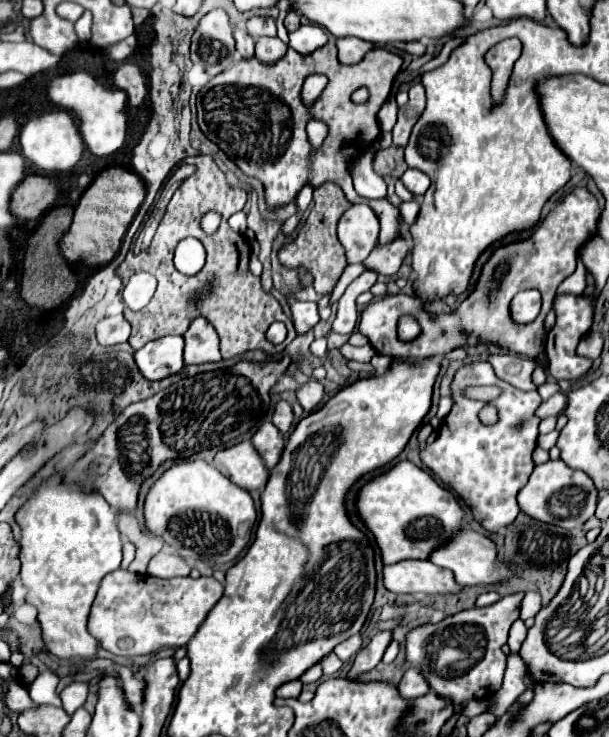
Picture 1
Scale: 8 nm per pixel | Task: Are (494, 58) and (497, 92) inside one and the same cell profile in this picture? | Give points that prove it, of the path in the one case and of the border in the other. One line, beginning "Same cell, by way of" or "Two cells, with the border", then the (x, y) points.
Same cell, by way of (502, 74)

